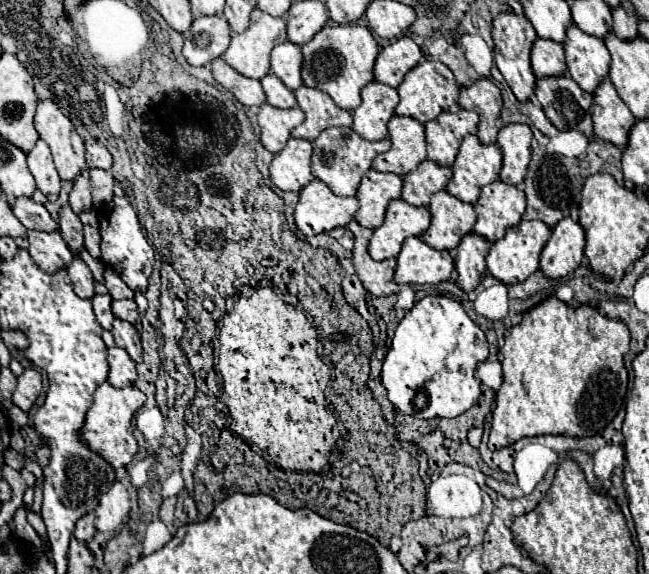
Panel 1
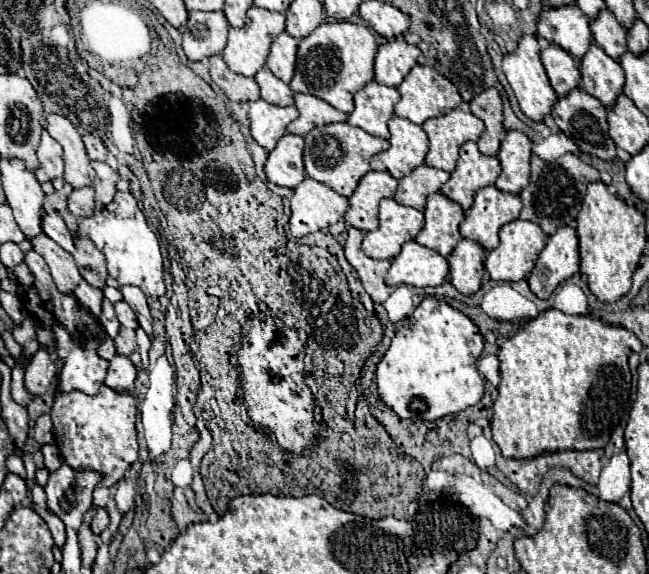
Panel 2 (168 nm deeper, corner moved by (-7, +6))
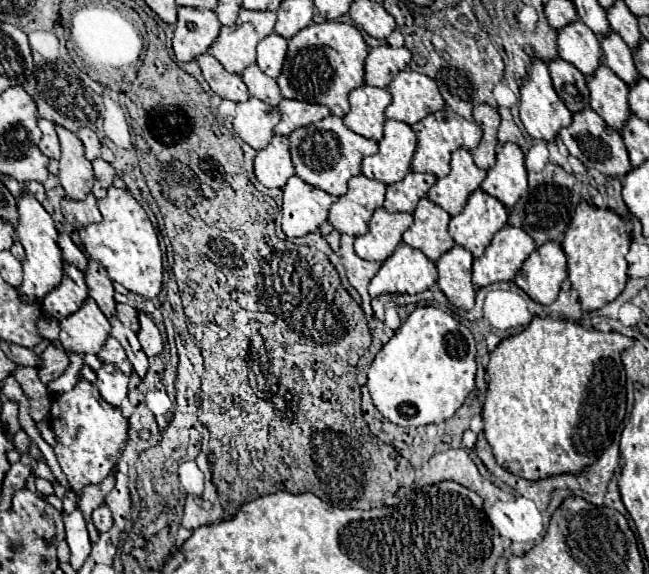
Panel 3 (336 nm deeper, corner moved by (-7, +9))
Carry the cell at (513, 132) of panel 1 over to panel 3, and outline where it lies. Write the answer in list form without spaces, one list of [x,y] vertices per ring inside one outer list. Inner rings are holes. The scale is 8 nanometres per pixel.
[[[514,143],[502,145],[500,153],[496,155],[496,165],[494,169],[488,171],[480,189],[496,197],[508,209],[512,209],[518,203],[520,195],[528,189],[524,155],[518,145]]]

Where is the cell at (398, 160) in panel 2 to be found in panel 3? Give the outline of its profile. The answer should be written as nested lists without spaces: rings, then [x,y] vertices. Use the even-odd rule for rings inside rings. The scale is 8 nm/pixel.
[[[386,119],[384,137],[378,141],[378,153],[364,157],[362,175],[382,181],[384,185],[398,183],[410,171],[410,161],[416,151],[416,135],[410,125]]]

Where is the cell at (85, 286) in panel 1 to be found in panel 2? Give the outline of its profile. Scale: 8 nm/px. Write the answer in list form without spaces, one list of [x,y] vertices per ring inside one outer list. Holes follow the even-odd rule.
[[[82,280],[82,282],[76,286],[74,296],[76,296],[78,302],[80,302],[84,308],[88,308],[94,316],[100,316],[100,306],[102,306],[102,298],[104,298],[102,290],[96,290],[92,284],[88,284],[88,282]]]

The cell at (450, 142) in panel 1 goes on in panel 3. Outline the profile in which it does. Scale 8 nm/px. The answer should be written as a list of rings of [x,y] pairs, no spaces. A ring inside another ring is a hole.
[[[436,111],[412,125],[416,135],[416,153],[412,157],[412,171],[416,173],[430,173],[436,177],[446,177],[450,171],[450,155],[454,149],[468,149],[474,151],[482,139],[482,129],[474,121],[466,121],[464,117],[452,111]]]

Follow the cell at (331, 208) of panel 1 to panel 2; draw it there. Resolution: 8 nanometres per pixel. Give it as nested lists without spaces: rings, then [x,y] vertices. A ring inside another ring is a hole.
[[[304,178],[294,188],[290,210],[290,234],[300,238],[336,224],[348,210],[348,198],[314,178]]]

